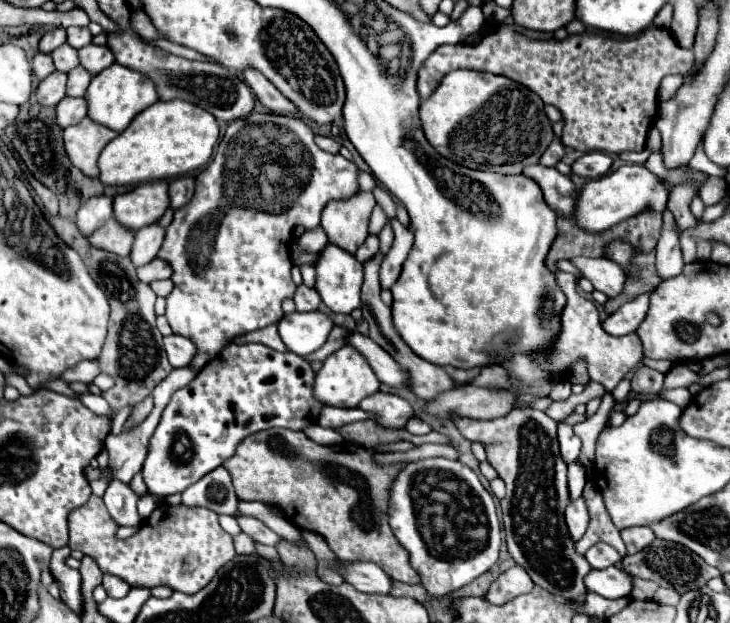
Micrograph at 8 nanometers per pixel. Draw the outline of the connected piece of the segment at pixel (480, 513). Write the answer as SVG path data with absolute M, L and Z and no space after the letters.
M425 458L409 462L399 470L389 490L389 526L399 544L409 552L409 562L419 574L425 590L435 598L445 598L449 592L469 584L477 576L485 574L499 556L501 526L495 512L493 496L483 488L479 476L459 460Z

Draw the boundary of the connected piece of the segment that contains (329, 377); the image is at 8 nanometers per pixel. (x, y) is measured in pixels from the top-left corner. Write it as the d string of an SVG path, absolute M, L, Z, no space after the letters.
M351 346L339 348L323 362L321 370L315 376L315 386L313 386L313 394L321 404L337 408L357 408L363 398L371 396L377 390L379 390L379 380L375 372L367 364L367 360Z

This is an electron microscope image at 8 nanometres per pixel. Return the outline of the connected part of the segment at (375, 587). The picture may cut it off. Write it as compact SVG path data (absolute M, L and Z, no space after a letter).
M343 562L343 578L361 592L369 594L389 594L391 582L389 576L373 562Z

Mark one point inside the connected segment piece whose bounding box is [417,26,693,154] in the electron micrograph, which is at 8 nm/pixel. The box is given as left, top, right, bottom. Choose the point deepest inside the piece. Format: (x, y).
(606, 88)

